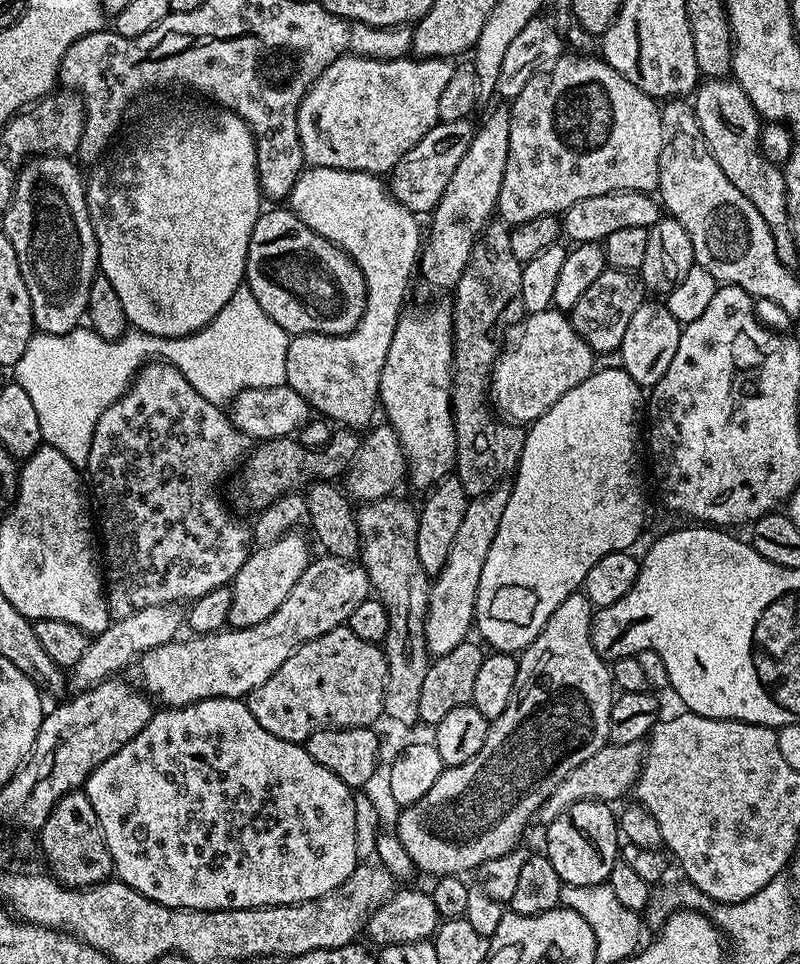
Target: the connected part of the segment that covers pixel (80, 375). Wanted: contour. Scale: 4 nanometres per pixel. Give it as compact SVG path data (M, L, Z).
M242 286L234 290L234 298L230 298L230 302L222 306L220 313L205 328L191 332L188 336L175 336L172 340L135 330L125 332L117 340L107 340L88 326L77 326L73 332L66 334L37 331L30 338L22 358L15 364L12 372L15 374L15 383L22 386L37 411L45 443L58 449L72 465L82 468L88 463L90 442L93 441L93 430L98 419L118 397L123 396L136 373L152 359L172 364L204 398L223 405L234 400L238 393L246 389L273 388L287 383L286 350L289 339L289 332L282 330L282 326L278 326L278 322L274 322L274 318L270 318L270 314L266 314L262 306L258 306L258 298L254 298L247 286Z

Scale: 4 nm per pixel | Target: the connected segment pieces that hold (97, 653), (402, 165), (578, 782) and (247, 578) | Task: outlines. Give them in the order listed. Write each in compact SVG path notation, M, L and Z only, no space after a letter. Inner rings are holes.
M155 604L154 606L135 609L132 614L125 619L111 621L108 628L97 633L88 643L85 654L78 660L74 668L70 672L70 684L75 691L87 691L102 681L117 675L122 668L135 663L142 653L148 652L150 649L157 648L160 645L168 644L169 641L177 637L179 626L182 626L182 614L178 612L177 605Z
M471 119L458 122L437 122L387 173L386 187L399 204L406 206L417 214L435 212L446 186L450 182L450 174L454 174L454 166L462 162L462 154L472 141L474 124Z
M609 742L594 754L590 754L590 758L586 758L582 766L574 766L574 770L570 770L570 774L566 774L566 778L562 778L558 786L554 786L550 798L542 802L538 813L541 825L547 826L550 822L554 822L554 818L558 818L558 814L562 814L570 806L574 806L574 802L583 800L616 802L619 796L624 796L627 792L629 795L640 776L640 766L644 763L645 751L643 743L613 744Z
M299 531L288 532L273 544L261 544L255 550L249 551L242 570L238 570L230 585L233 601L230 604L227 623L231 627L254 626L262 622L262 618L270 618L270 614L274 614L274 610L282 606L286 594L294 590L294 582L302 578L306 566L314 559L314 552L308 549L309 537L300 535Z

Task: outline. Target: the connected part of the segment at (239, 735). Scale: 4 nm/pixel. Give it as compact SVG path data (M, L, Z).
M210 698L197 704L187 704L185 708L169 708L157 711L150 722L118 750L106 762L102 762L88 775L83 791L98 814L106 846L110 850L115 875L126 886L138 890L146 898L171 908L190 910L234 910L235 908L265 908L279 904L297 904L330 894L356 869L358 857L355 840L355 802L353 789L347 788L337 776L330 774L326 766L318 766L310 758L307 747L295 740L283 740L270 730L258 726L258 718L250 714L243 699L231 700Z

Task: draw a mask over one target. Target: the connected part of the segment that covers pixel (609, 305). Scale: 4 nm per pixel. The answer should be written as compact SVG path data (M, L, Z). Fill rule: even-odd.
M605 267L604 272L598 274L598 279L570 310L572 326L595 353L615 353L625 337L630 320L645 298L646 289L637 273Z

